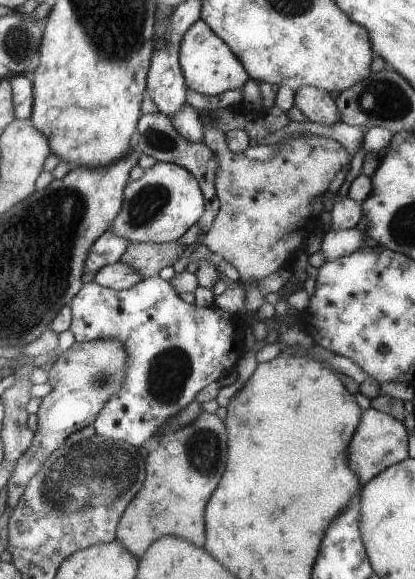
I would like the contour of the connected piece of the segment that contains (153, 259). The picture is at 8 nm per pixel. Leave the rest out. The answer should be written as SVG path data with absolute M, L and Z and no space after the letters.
M129 242L119 261L139 272L144 278L157 276L159 270L171 266L185 248L178 242Z

